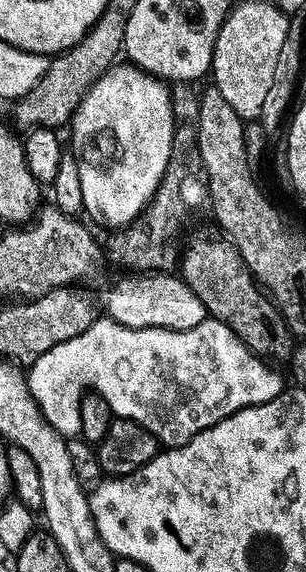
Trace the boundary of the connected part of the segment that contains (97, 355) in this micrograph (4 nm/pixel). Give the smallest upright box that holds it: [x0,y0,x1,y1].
[27,320,277,448]

